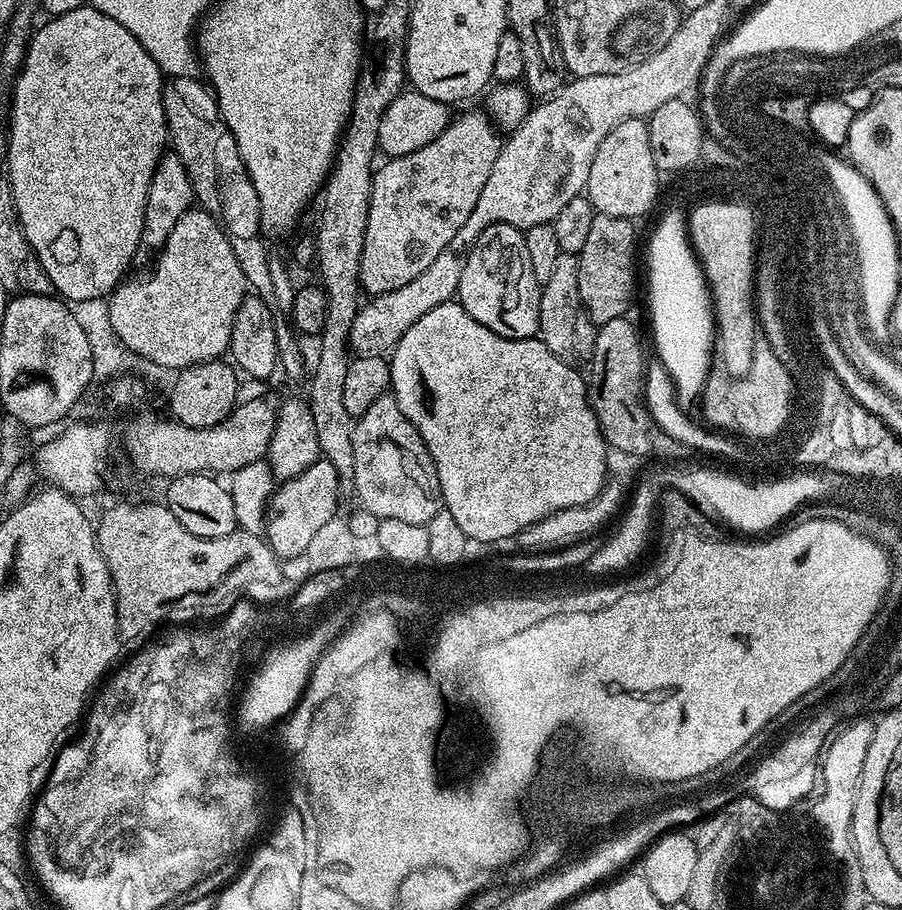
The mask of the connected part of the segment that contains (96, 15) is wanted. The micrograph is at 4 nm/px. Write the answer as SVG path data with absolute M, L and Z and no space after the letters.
M85 6L78 10L70 10L70 14L54 16L45 21L36 33L35 31L31 33L24 61L18 69L20 77L12 88L12 117L8 120L8 133L6 133L8 182L12 185L12 197L22 230L34 254L42 262L53 289L68 302L96 300L99 296L107 297L116 285L125 279L124 271L127 270L136 248L141 247L142 218L146 210L146 194L150 190L150 178L154 178L156 163L164 155L166 145L169 143L167 120L163 110L166 80L154 58L146 54L142 42L138 42L138 38L134 38L134 34L126 30L126 26L114 22L114 18L102 14L94 7Z

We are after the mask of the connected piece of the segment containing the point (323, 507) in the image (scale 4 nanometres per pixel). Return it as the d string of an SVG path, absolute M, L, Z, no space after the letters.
M319 458L291 480L285 480L273 491L266 517L266 542L281 558L300 556L315 538L318 530L338 515L342 481L334 462Z

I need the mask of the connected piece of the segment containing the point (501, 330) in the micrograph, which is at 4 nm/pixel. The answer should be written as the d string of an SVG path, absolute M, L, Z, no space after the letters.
M507 223L484 229L468 253L457 301L475 321L492 333L512 340L531 339L539 333L541 285L534 278L524 232Z

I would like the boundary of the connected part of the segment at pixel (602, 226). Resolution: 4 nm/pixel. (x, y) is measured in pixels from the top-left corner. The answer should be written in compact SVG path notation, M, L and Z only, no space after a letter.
M596 214L587 235L586 244L580 251L578 259L578 290L583 311L598 326L610 322L619 316L627 317L628 307L636 296L636 228L626 216L601 216Z

